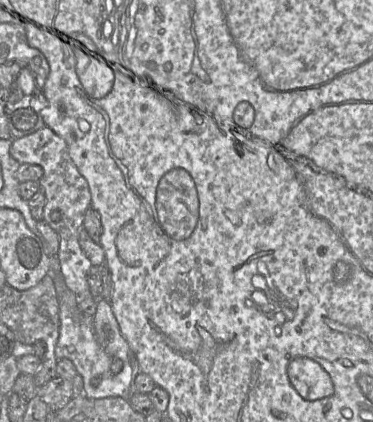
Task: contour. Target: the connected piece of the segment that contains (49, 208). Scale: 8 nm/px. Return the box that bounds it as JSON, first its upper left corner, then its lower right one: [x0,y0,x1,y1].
[10,127,92,299]

